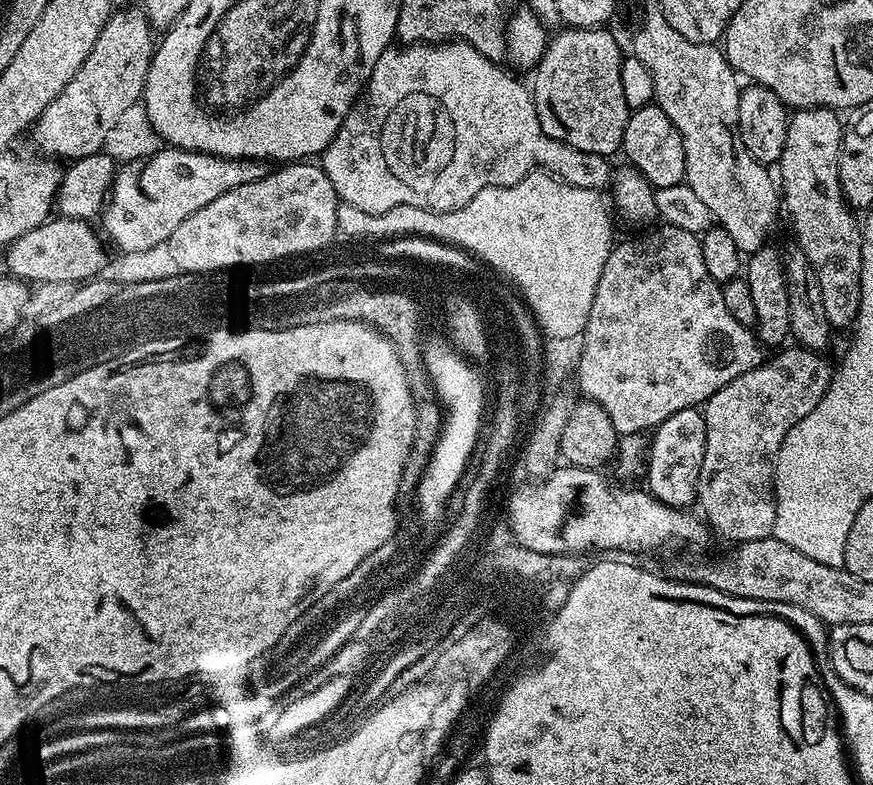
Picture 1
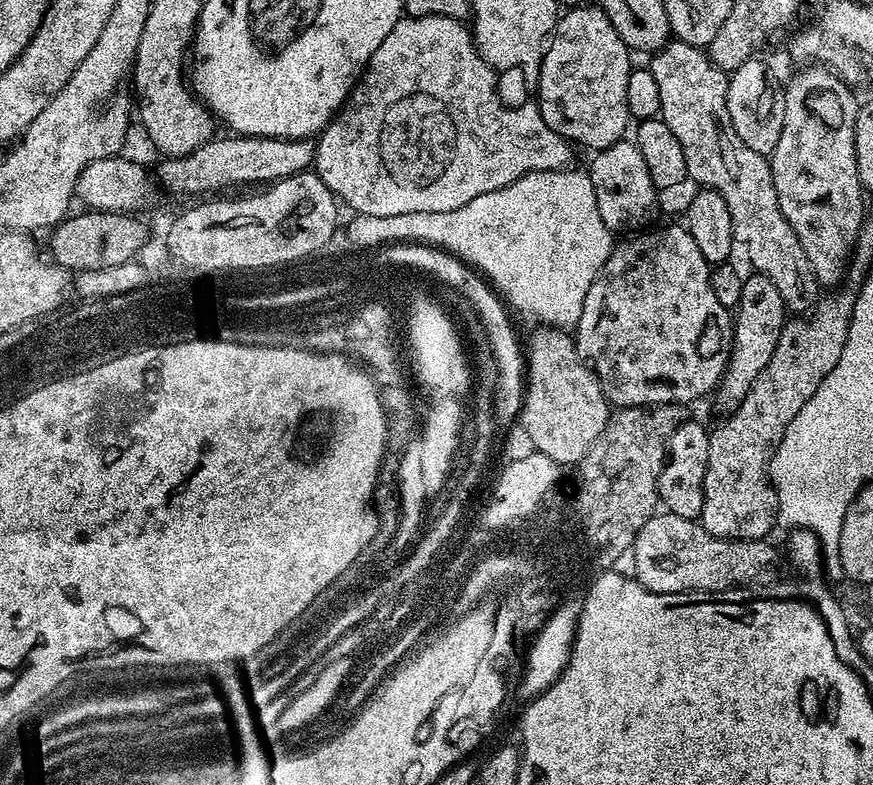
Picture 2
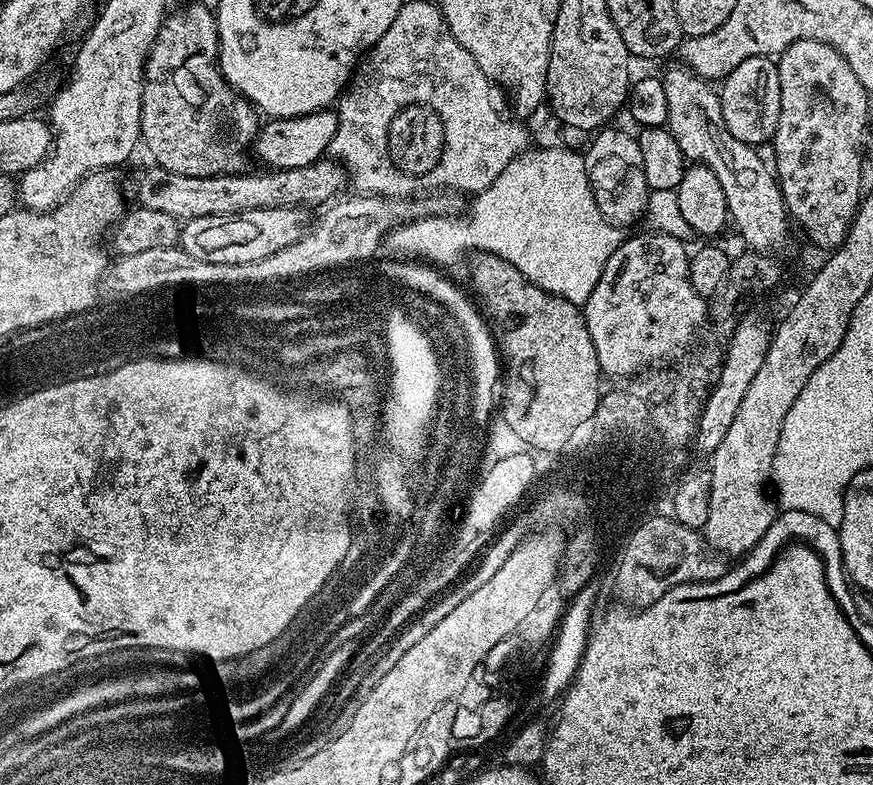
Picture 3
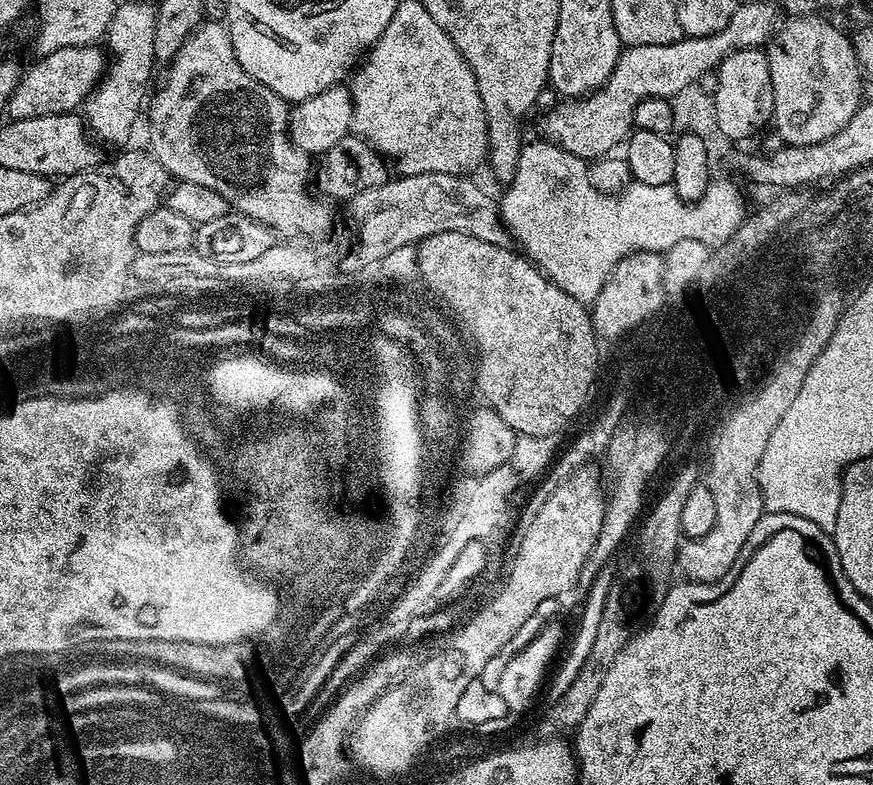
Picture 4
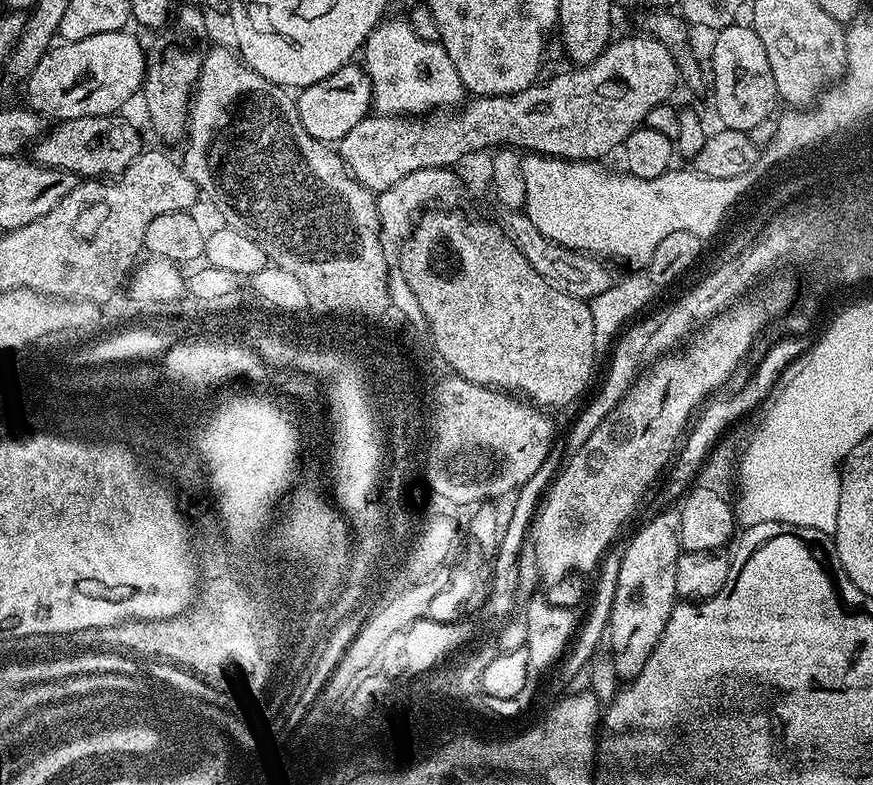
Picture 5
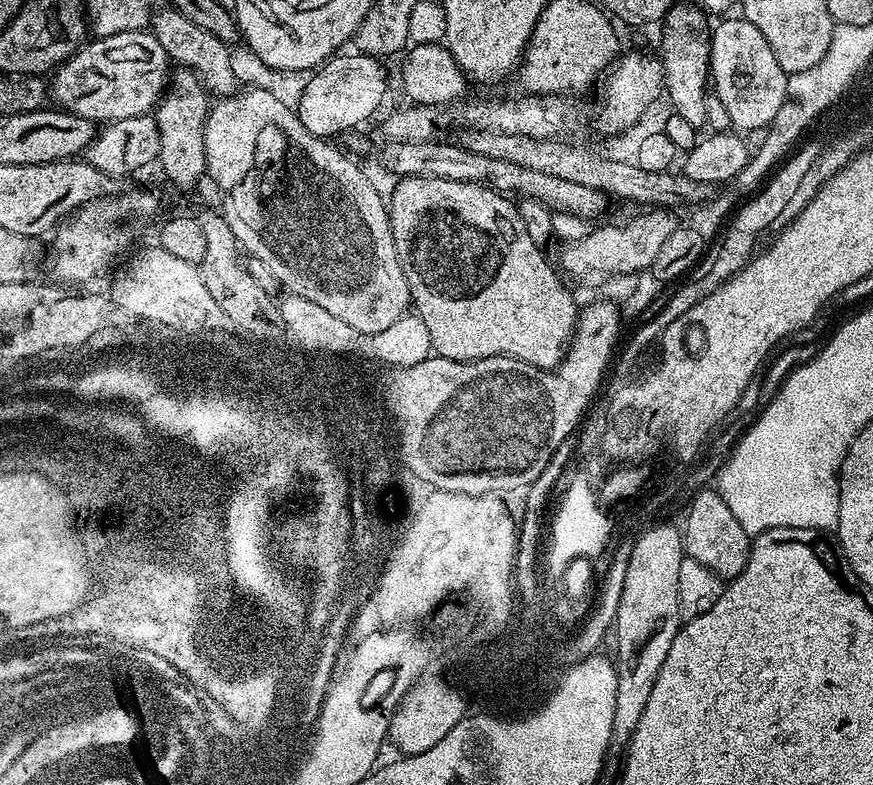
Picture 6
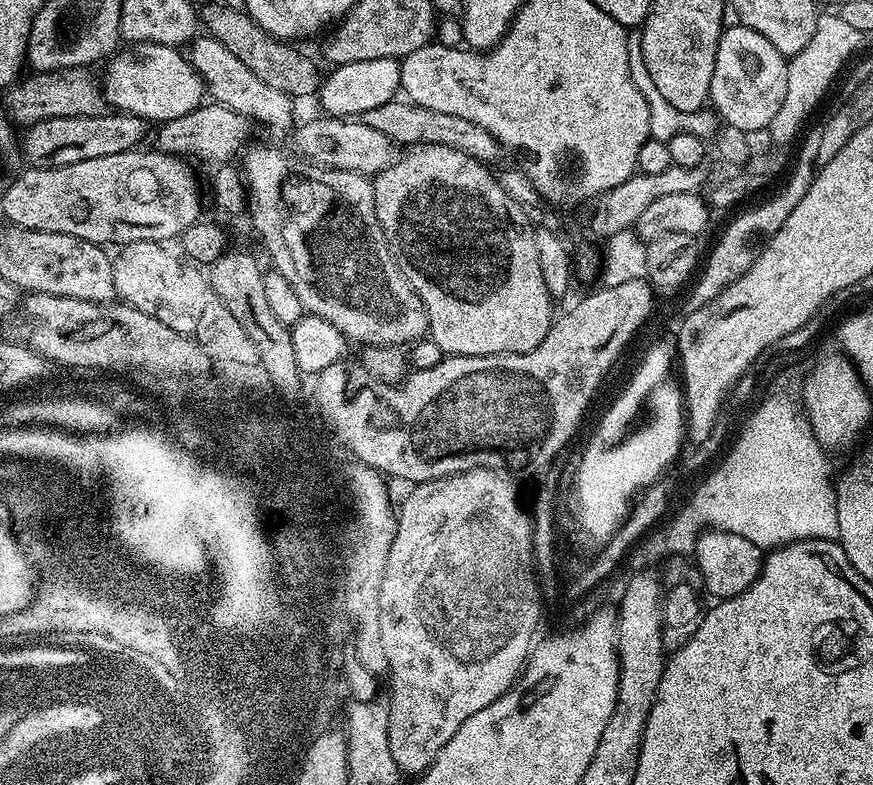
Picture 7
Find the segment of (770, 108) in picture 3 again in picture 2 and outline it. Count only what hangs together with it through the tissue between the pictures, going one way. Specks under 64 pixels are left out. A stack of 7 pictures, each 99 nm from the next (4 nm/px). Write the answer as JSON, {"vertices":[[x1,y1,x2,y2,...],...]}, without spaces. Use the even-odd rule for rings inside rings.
{"vertices":[[759,58,741,62,728,77,726,110,730,110,730,122,738,138,764,157,771,157,778,146,778,134,782,134,784,121,784,88,782,80,775,76]]}

